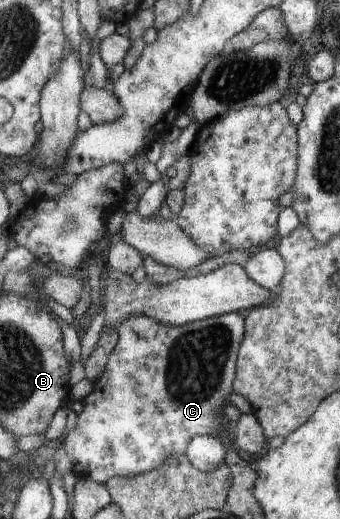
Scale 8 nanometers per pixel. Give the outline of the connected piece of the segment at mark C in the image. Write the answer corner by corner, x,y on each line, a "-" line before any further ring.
237,312
222,314
221,316
209,317
197,322
183,324
183,326
169,326
155,322
155,320
143,315
128,317
117,327
116,346
112,350
111,356
108,357
108,362
104,366
104,372
96,379
92,385
92,390
89,394
82,398
82,412
78,415
76,427
67,434
63,442
64,450
72,463
73,468
78,475
84,478
89,478
97,484
104,484
109,478
133,478
138,474
155,470
165,462
165,458
175,456
175,454
184,454
187,442
194,436
210,436
216,438
216,435
221,430
224,424
222,416
223,406
225,406
227,396
232,391
231,384
235,372
236,354
239,348
244,331
244,318
239,316

